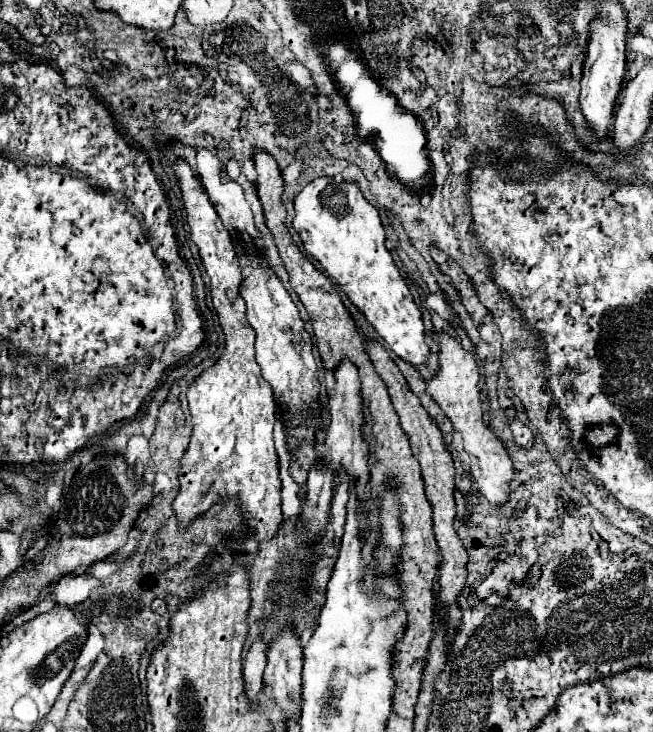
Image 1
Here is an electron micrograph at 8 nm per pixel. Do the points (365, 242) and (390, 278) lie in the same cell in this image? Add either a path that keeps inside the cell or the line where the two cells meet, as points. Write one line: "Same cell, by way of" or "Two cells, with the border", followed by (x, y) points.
Same cell, by way of (365, 271)

